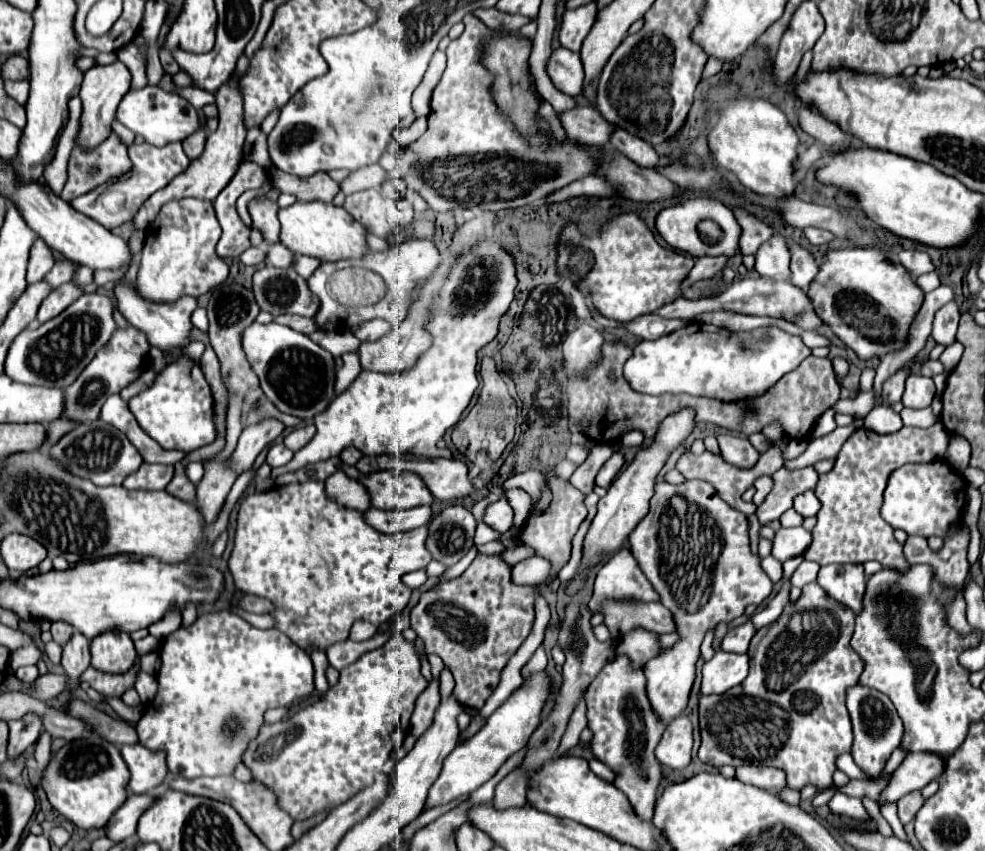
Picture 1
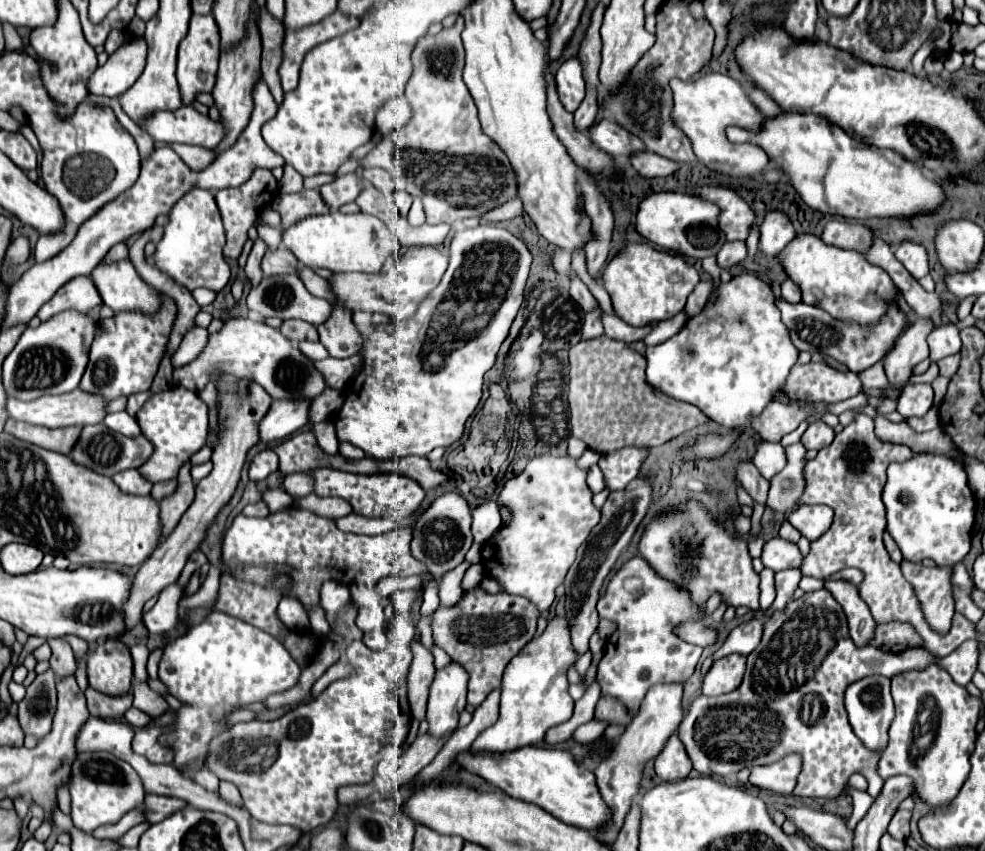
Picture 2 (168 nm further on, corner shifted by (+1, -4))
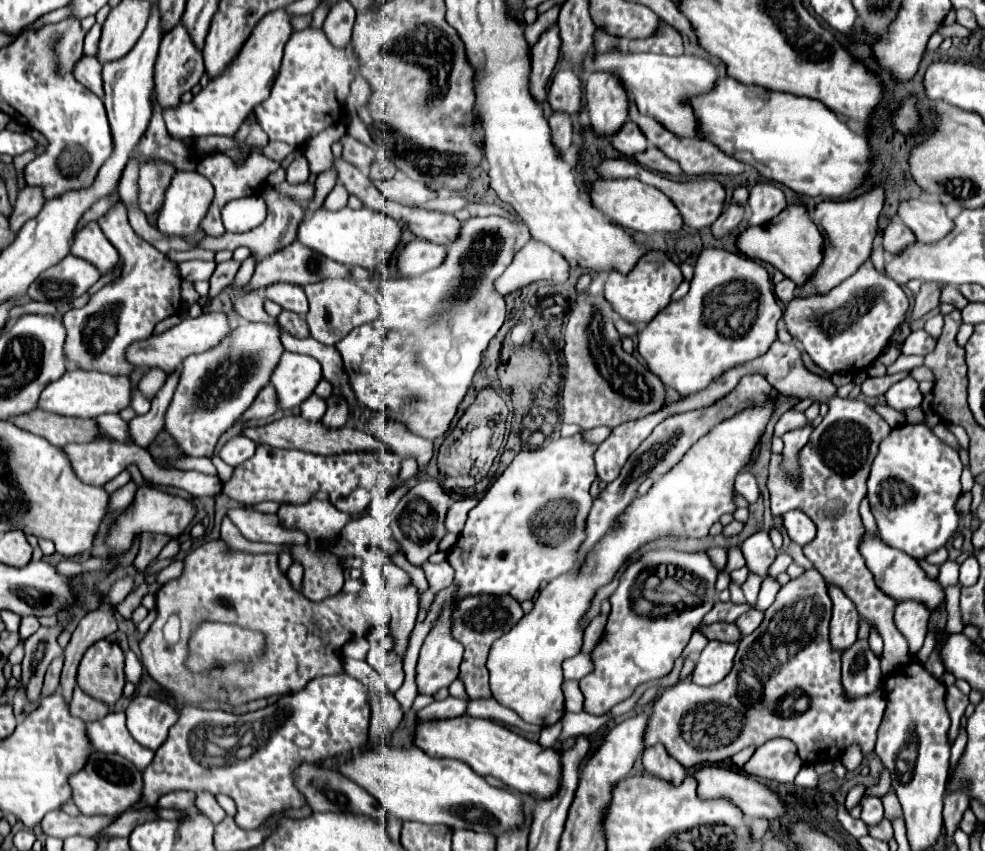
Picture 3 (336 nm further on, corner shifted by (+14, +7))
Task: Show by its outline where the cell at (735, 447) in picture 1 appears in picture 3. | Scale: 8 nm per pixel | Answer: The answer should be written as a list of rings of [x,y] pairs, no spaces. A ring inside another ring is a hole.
[[[740,472],[734,480],[734,488],[736,492],[740,492],[748,504],[754,504],[760,496],[760,490],[758,490],[758,484],[756,484],[756,478],[750,474],[750,472]]]

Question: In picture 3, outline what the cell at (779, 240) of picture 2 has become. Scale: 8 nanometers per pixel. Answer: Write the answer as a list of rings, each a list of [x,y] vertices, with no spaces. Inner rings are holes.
[[[756,184],[750,188],[750,226],[764,226],[786,208],[786,198],[774,184]]]

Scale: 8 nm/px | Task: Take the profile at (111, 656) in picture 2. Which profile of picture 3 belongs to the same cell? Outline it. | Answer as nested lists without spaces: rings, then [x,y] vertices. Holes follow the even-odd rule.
[[[100,640],[92,644],[78,666],[78,686],[108,706],[122,696],[124,688],[124,652],[116,642]]]

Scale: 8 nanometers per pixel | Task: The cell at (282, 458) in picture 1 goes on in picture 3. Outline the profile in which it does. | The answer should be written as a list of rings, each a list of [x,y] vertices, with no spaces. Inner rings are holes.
[[[236,436],[220,450],[220,458],[226,464],[236,468],[242,462],[250,460],[254,456],[254,452],[256,452],[256,442],[252,442],[248,436]]]

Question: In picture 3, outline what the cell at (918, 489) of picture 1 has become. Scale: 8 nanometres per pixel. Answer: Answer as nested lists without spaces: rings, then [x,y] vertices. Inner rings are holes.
[[[898,426],[882,440],[880,452],[868,476],[868,500],[884,544],[898,548],[914,558],[946,546],[958,532],[956,500],[962,494],[960,456],[942,440],[932,436],[926,426]]]

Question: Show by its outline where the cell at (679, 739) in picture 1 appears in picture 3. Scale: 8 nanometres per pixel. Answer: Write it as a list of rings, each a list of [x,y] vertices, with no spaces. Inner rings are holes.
[[[660,744],[644,750],[642,764],[644,764],[646,772],[650,772],[652,776],[658,776],[658,778],[664,778],[672,784],[680,784],[680,780],[684,780],[684,776],[686,776],[686,768],[680,762],[676,762],[666,752],[666,748],[662,748]]]

